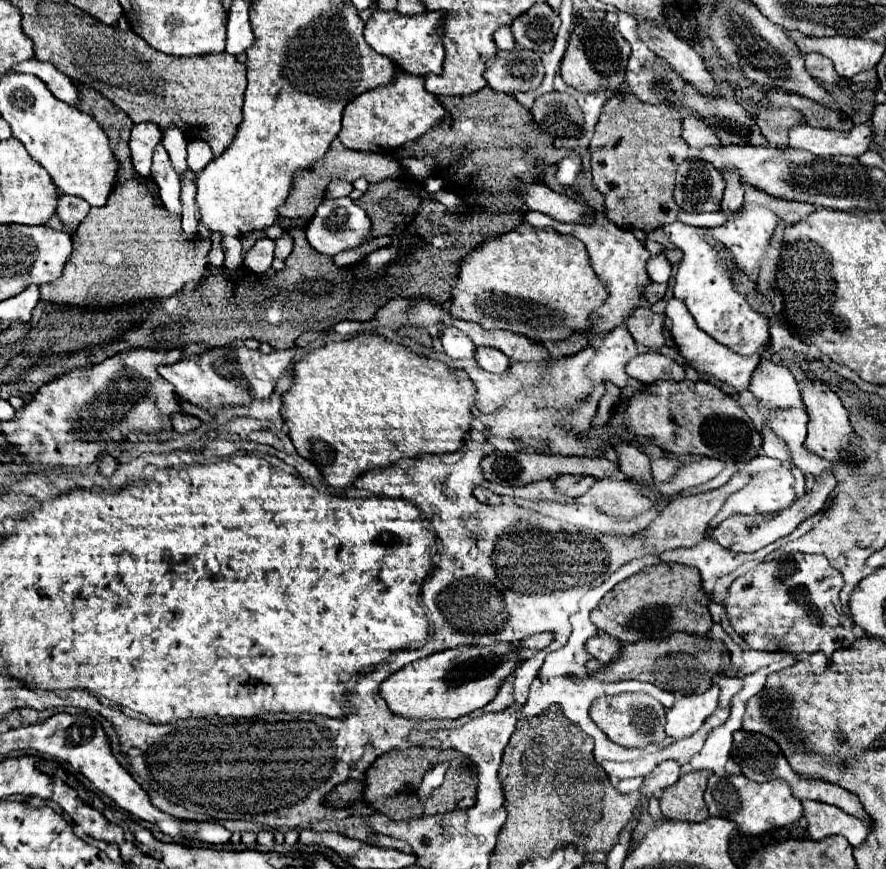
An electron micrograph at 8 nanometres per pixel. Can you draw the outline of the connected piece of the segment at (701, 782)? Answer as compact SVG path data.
M709 772L683 774L677 784L669 786L661 794L659 802L663 816L671 820L687 820L687 822L701 822L709 818L703 800L707 780L709 780Z

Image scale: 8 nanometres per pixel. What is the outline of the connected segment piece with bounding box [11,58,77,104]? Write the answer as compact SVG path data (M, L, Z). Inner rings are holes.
M29 58L25 62L15 64L11 70L35 74L37 78L41 78L41 80L47 82L47 88L55 96L59 96L61 100L67 100L69 104L77 104L77 88L73 84L73 80L69 76L65 76L63 72L59 72L55 66L51 66L47 62L41 62L37 58Z

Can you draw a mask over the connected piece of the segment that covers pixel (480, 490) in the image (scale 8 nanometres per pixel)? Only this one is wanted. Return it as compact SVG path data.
M477 486L477 488L473 490L473 494L477 496L477 500L481 500L481 502L485 502L485 504L501 504L501 502L503 502L499 494L495 494L495 492L491 492L491 490L483 488L483 486Z

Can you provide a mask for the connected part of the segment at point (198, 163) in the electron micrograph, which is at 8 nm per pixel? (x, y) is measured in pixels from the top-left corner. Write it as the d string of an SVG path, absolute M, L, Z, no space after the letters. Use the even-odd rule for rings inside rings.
M197 140L187 144L187 164L195 174L199 174L211 160L213 160L213 152L209 150L207 142Z

